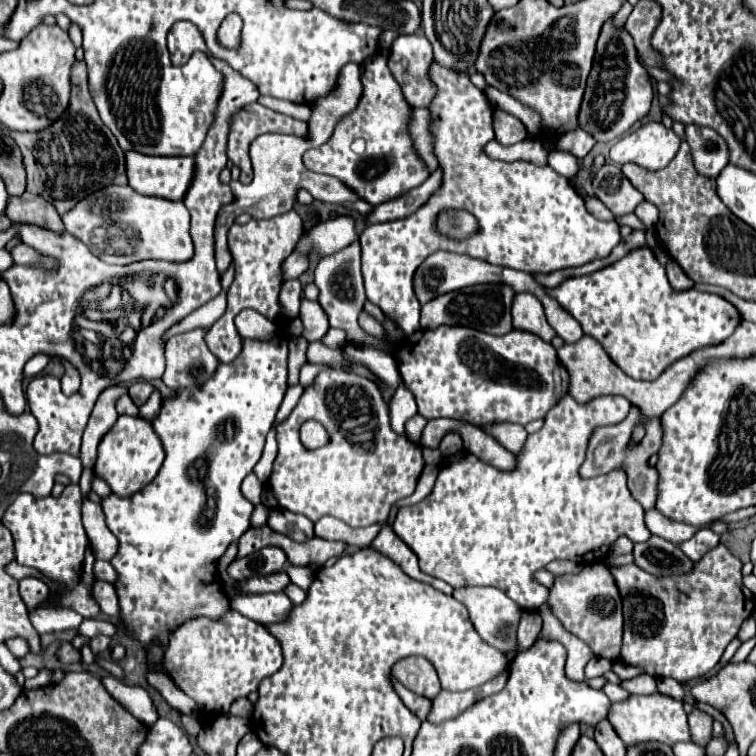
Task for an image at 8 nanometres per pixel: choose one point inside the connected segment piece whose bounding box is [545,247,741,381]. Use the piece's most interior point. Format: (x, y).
(629, 307)

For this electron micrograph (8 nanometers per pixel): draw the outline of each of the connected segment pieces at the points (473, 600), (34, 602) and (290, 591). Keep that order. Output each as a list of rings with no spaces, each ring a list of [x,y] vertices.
[[[465,587],[465,589],[455,589],[453,597],[459,599],[469,609],[471,623],[485,643],[499,649],[501,653],[517,651],[513,649],[513,645],[517,643],[517,623],[521,609],[509,597],[505,597],[505,593],[501,593],[495,587]]]
[[[25,577],[19,581],[19,589],[21,589],[21,599],[25,601],[27,609],[33,611],[49,593],[49,587],[43,579],[37,577]]]
[[[289,583],[287,585],[287,589],[285,589],[285,593],[287,593],[287,597],[295,603],[295,605],[299,605],[299,603],[303,603],[305,601],[305,597],[307,597],[307,593],[301,589],[301,587],[297,587],[297,585],[293,585],[293,583]]]

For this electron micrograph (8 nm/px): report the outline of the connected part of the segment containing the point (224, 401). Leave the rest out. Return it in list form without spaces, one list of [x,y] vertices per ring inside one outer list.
[[[245,339],[243,341],[243,351],[241,355],[233,361],[233,363],[227,363],[227,365],[219,365],[215,375],[203,385],[203,387],[187,387],[187,389],[179,389],[175,397],[171,399],[165,399],[163,401],[163,407],[161,407],[161,413],[151,421],[153,423],[153,429],[155,433],[159,435],[161,443],[163,443],[163,449],[165,449],[165,461],[157,473],[157,477],[147,485],[143,487],[139,493],[135,493],[133,497],[117,497],[117,495],[109,495],[103,499],[103,511],[105,511],[105,517],[107,517],[107,527],[111,529],[111,533],[119,539],[119,551],[117,555],[111,559],[111,565],[115,567],[115,571],[119,573],[119,579],[115,583],[117,587],[117,595],[119,595],[119,605],[121,605],[121,617],[125,621],[125,625],[129,627],[129,631],[143,643],[143,647],[147,643],[151,643],[155,637],[161,639],[161,643],[167,647],[167,641],[169,641],[169,635],[179,627],[183,625],[185,621],[193,619],[193,617],[211,617],[211,619],[219,619],[223,617],[231,605],[227,601],[227,597],[223,595],[223,581],[219,579],[217,575],[217,561],[219,557],[225,553],[227,545],[237,541],[249,527],[249,517],[251,517],[251,511],[253,511],[253,503],[247,501],[243,495],[241,495],[241,481],[245,479],[245,475],[249,475],[253,471],[253,467],[257,465],[257,461],[261,459],[261,453],[263,453],[263,445],[265,445],[265,437],[275,421],[275,413],[283,401],[283,395],[287,391],[287,339],[269,339],[269,341],[253,341],[253,339]]]

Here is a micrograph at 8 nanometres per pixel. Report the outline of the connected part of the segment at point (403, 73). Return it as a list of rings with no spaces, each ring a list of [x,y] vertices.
[[[423,33],[401,35],[393,41],[389,69],[411,107],[429,107],[433,101],[433,93],[437,89],[429,77],[431,63],[433,49]]]

